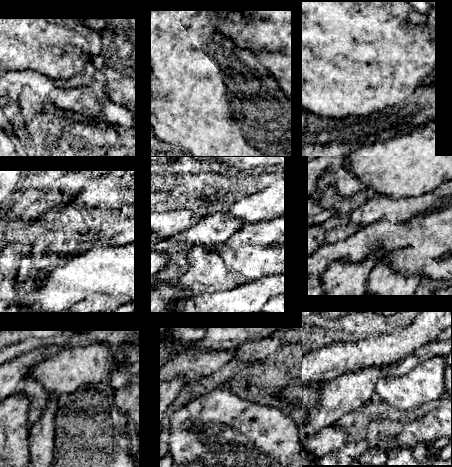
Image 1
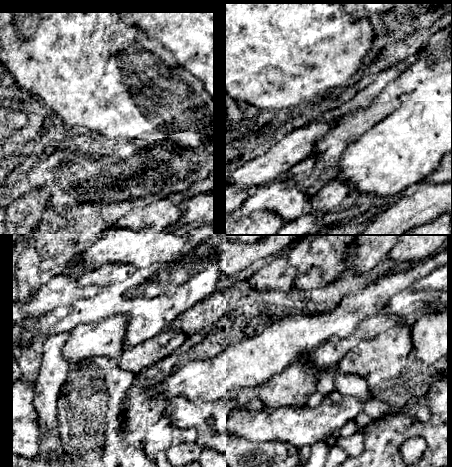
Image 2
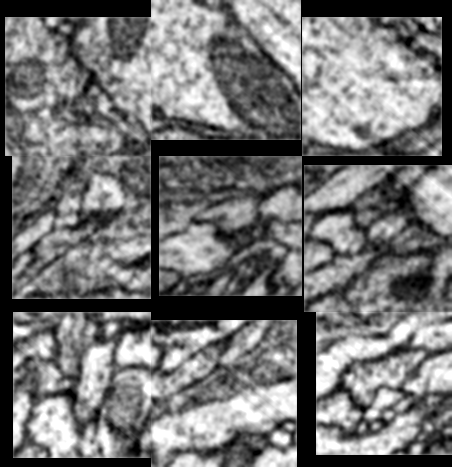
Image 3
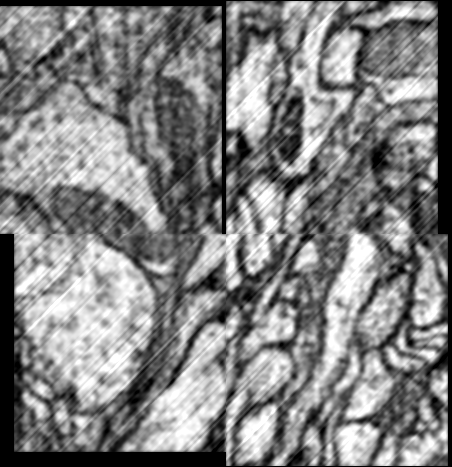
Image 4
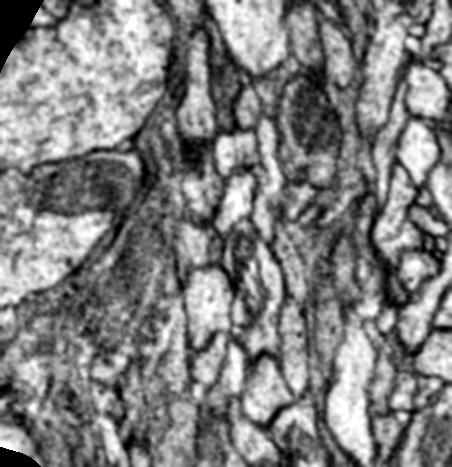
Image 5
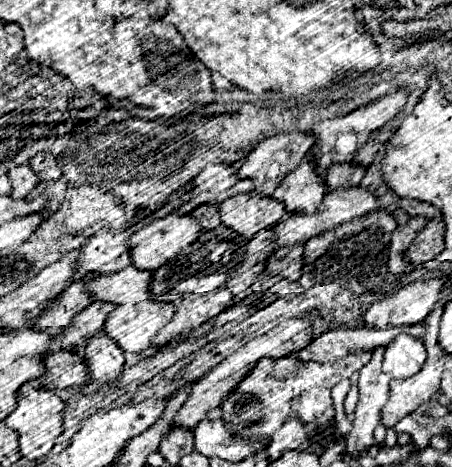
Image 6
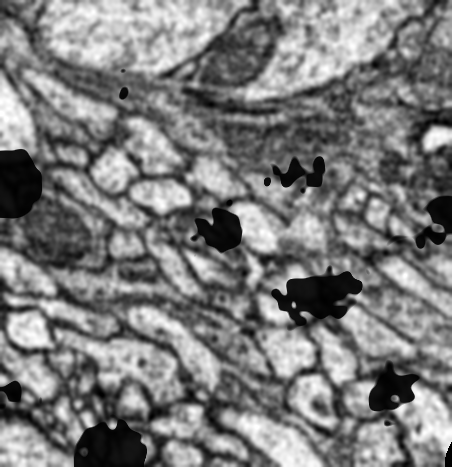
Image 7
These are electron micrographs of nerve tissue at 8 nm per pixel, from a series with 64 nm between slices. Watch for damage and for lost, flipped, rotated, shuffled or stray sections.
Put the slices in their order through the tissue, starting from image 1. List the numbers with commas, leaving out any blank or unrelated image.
1, 4, 2, 3, 5, 7, 6

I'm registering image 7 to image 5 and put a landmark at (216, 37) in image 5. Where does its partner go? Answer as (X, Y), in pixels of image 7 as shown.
(34, 104)

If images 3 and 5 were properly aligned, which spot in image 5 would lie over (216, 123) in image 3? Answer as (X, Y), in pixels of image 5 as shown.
(109, 233)

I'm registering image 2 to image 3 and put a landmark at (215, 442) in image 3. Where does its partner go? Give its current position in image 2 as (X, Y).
(197, 403)

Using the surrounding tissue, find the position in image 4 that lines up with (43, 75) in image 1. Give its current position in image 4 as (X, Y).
(63, 20)

